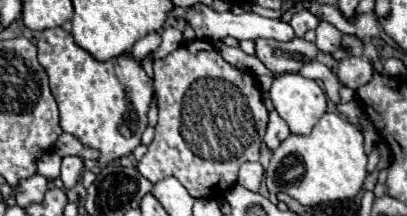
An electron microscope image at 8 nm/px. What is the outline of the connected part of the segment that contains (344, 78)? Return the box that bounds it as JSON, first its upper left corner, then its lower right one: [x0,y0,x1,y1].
[335,58,373,90]

